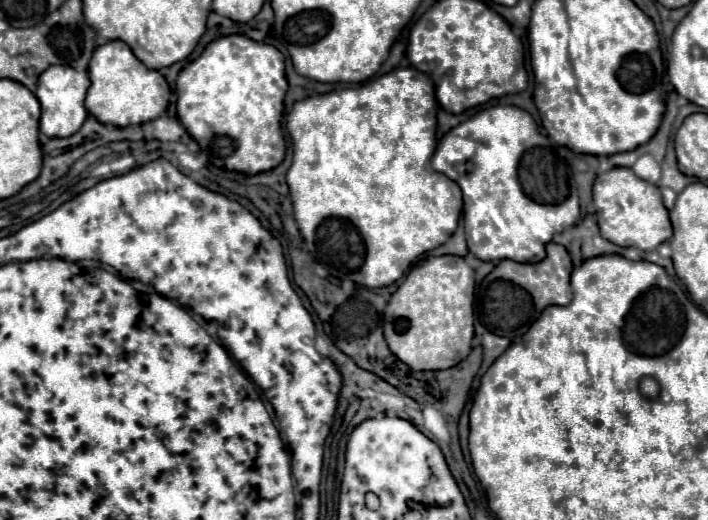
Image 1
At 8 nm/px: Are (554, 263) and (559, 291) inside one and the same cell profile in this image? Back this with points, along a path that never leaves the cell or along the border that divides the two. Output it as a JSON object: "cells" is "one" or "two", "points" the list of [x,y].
{"cells":"one","points":[[564,280]]}

